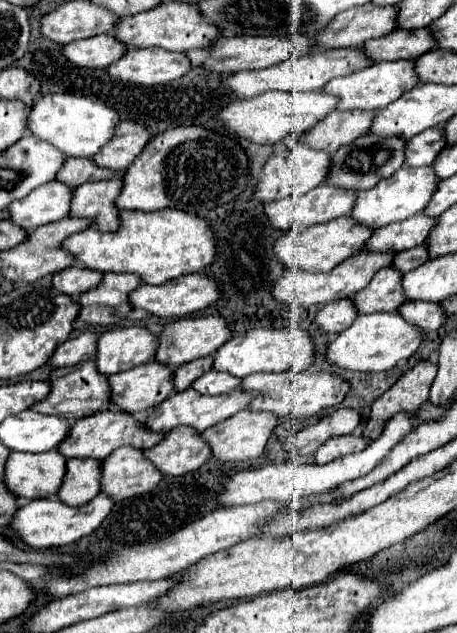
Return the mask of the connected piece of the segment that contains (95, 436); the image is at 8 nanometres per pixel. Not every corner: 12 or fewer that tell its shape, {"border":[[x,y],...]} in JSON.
{"border":[[125,411],[79,419],[59,453],[107,459],[131,445],[151,449],[165,433]]}

